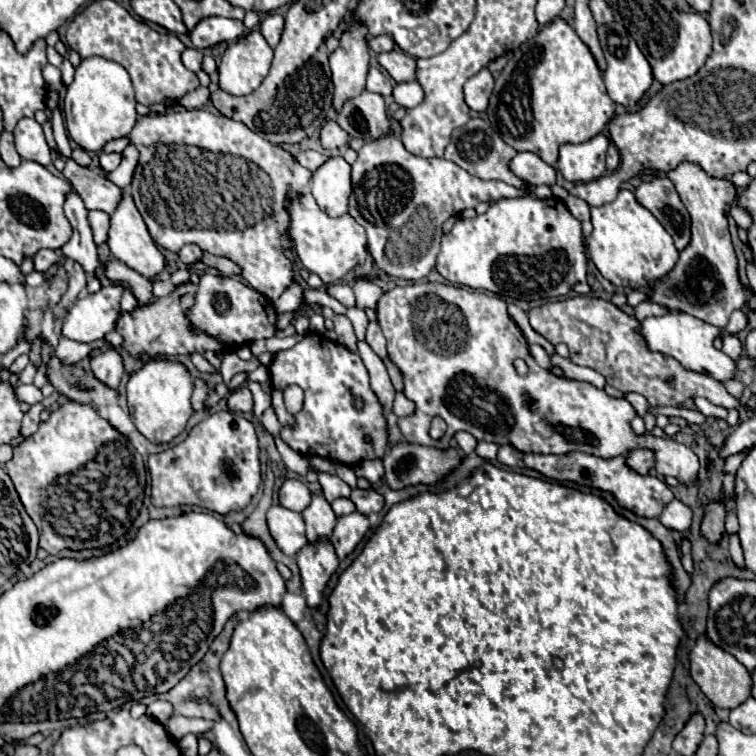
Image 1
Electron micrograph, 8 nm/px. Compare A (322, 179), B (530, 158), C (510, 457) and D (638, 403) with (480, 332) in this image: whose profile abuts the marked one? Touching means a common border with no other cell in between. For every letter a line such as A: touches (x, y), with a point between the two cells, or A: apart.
A: apart
B: apart
C: touches (513, 446)
D: touches (631, 405)

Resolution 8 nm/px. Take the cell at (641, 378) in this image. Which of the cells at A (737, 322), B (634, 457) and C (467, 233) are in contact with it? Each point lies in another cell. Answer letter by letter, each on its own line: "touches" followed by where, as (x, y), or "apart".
A: apart
B: apart
C: touches (561, 297)

